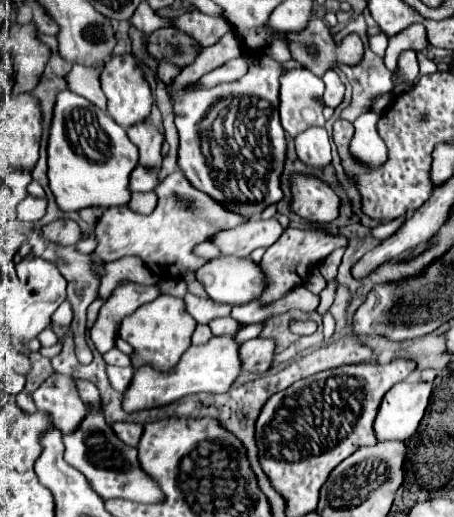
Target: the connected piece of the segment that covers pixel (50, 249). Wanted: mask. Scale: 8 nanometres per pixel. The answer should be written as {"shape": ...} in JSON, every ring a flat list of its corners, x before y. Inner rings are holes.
{"shape":[[40,229,28,233,28,245,32,247,32,253,38,257,46,257,46,261,56,261,60,273,64,275,64,279,68,281,68,301,74,309,74,321,72,321,72,331,74,331,75,353,81,364,88,364,93,360,93,354,89,349,86,341,84,341,84,333,86,333,86,309,88,305,96,299,98,295,98,275,96,275,96,263,90,255,82,255,76,251,76,247,58,247,50,241,46,241,40,233]]}

